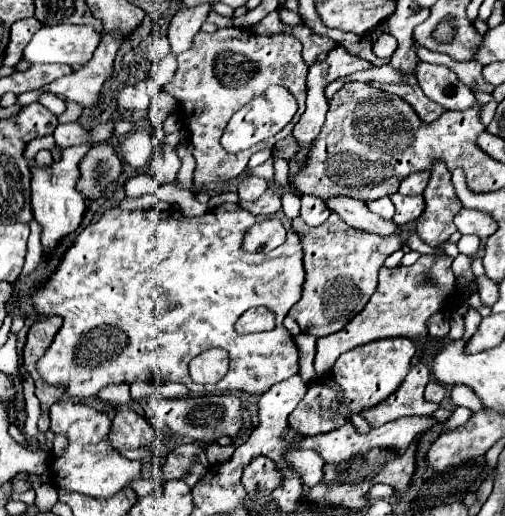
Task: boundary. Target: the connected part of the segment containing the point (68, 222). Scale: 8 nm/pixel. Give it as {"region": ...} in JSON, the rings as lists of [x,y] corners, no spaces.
{"region":[[[121,110],[115,111],[105,124],[94,127],[87,143],[67,148],[67,150],[61,150],[61,160],[53,162],[51,168],[39,168],[37,164],[33,164],[33,168],[31,168],[31,172],[33,172],[31,202],[33,202],[33,218],[41,226],[41,246],[43,246],[41,258],[49,258],[49,254],[61,244],[61,240],[67,234],[75,232],[77,226],[81,224],[87,204],[85,204],[83,196],[77,192],[77,188],[75,188],[75,184],[79,180],[77,164],[87,154],[89,146],[93,146],[95,143],[103,143],[113,135],[114,122],[116,120],[121,120]]]}

